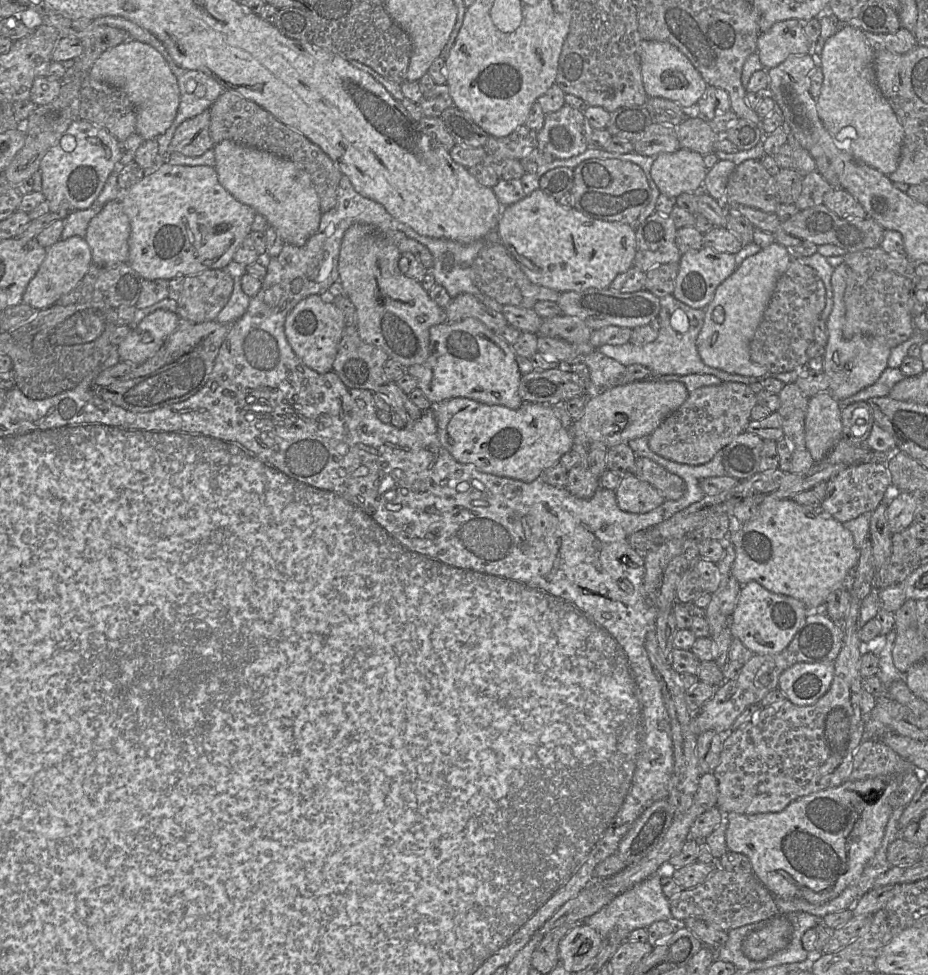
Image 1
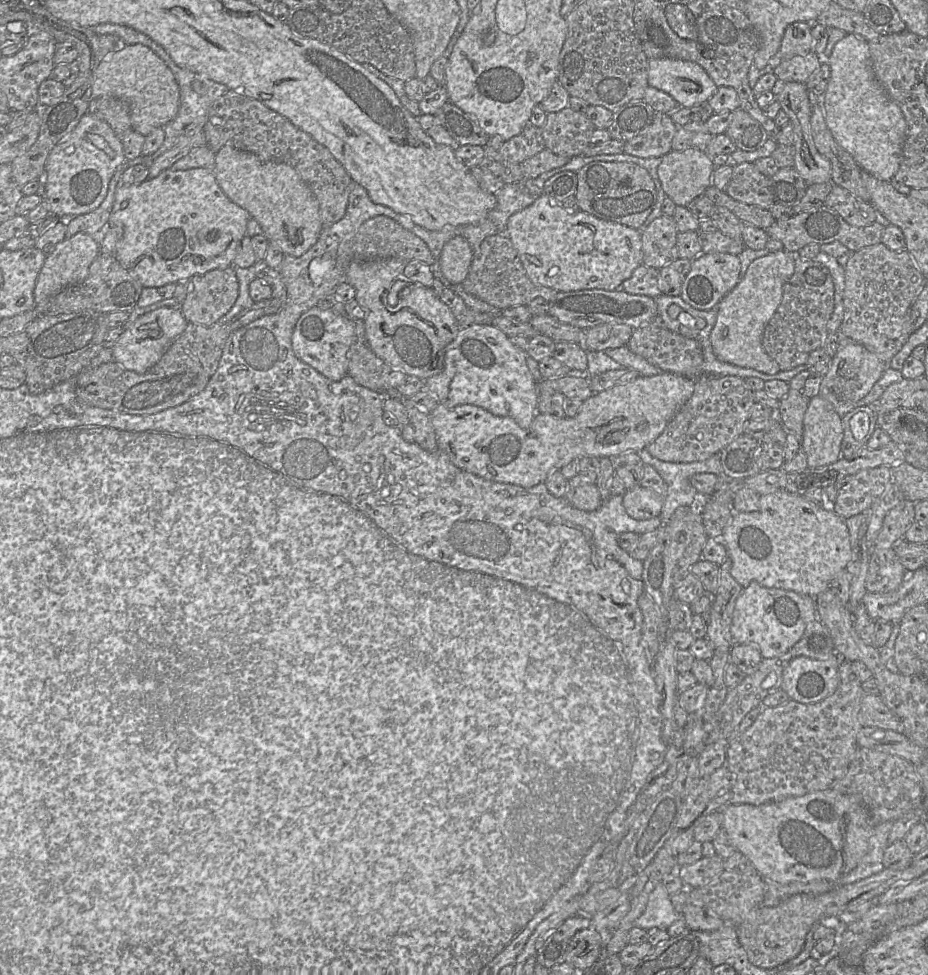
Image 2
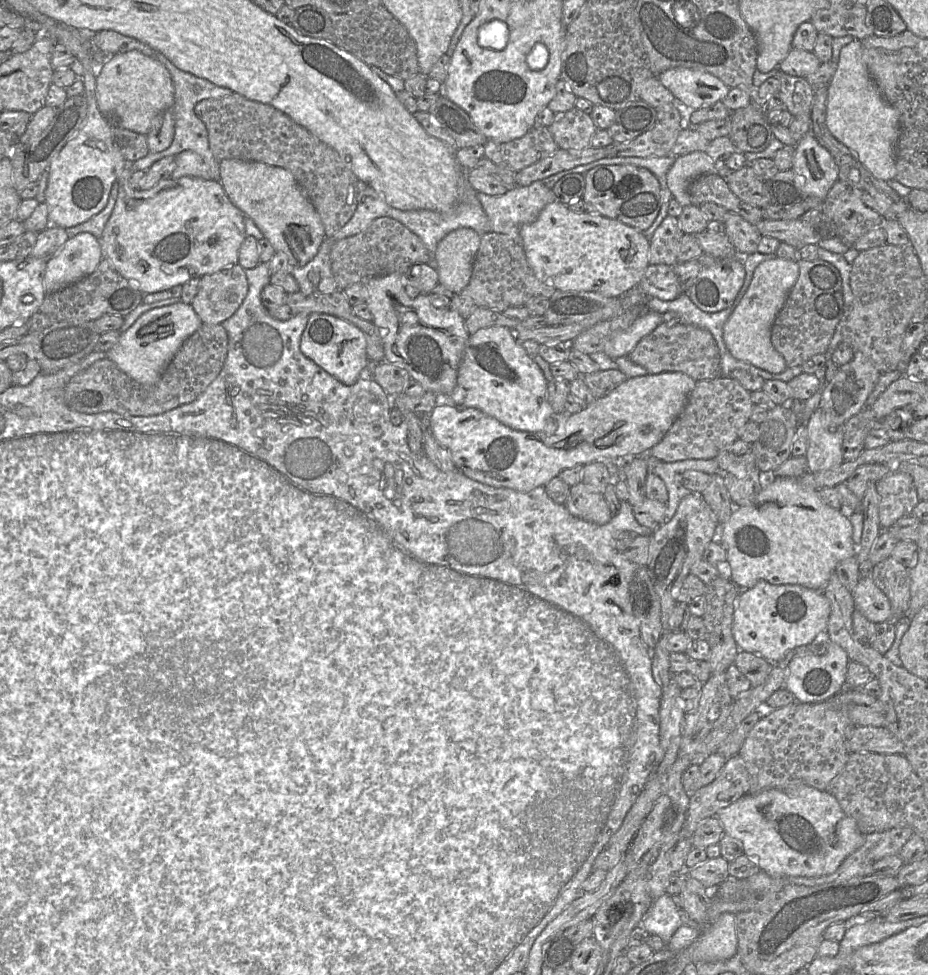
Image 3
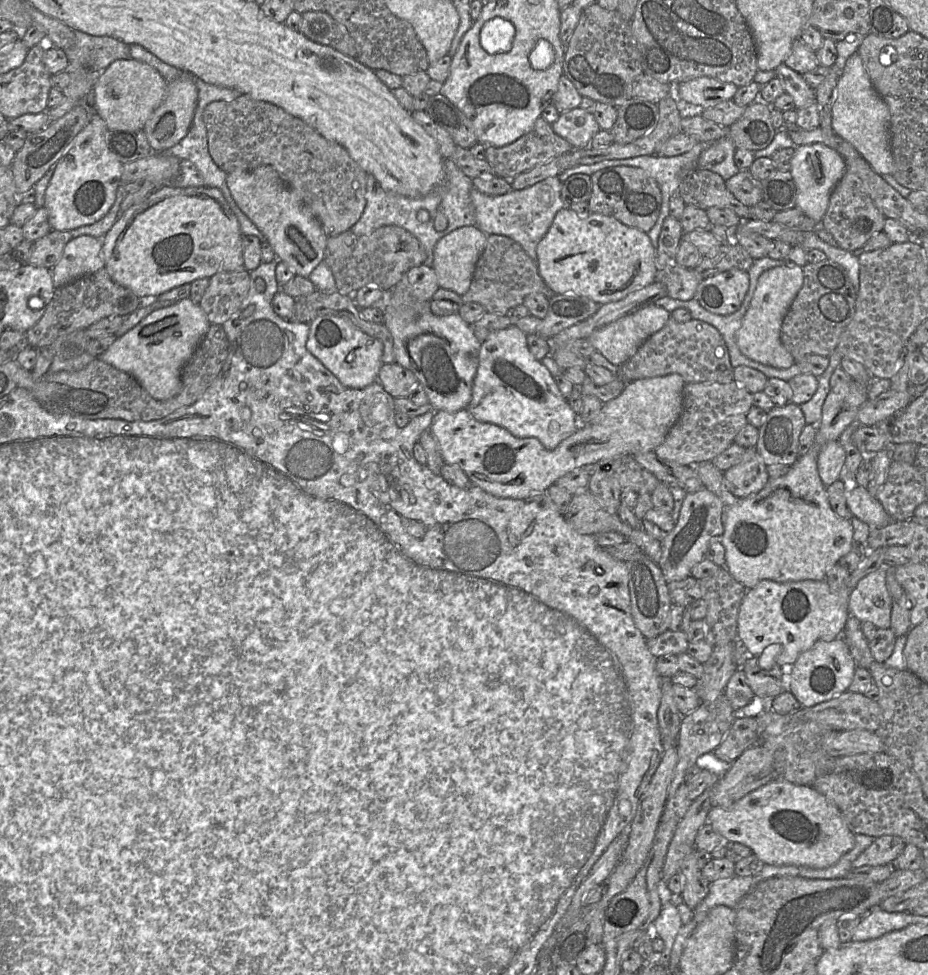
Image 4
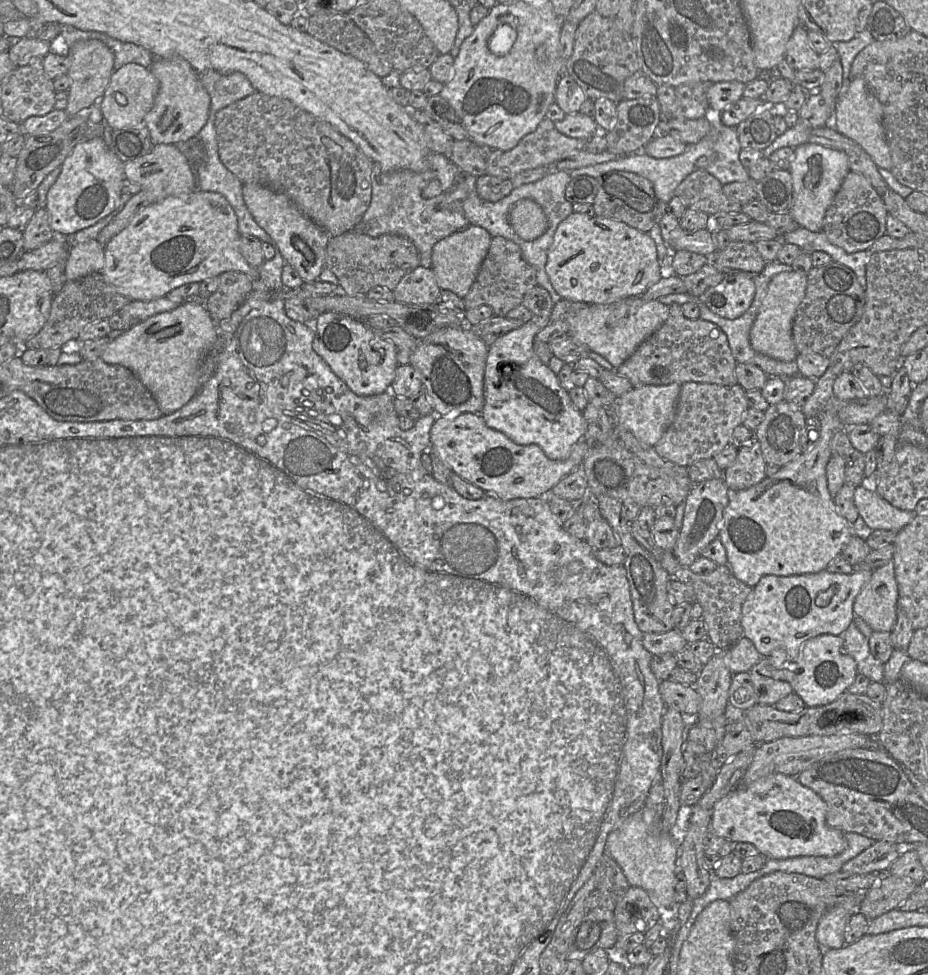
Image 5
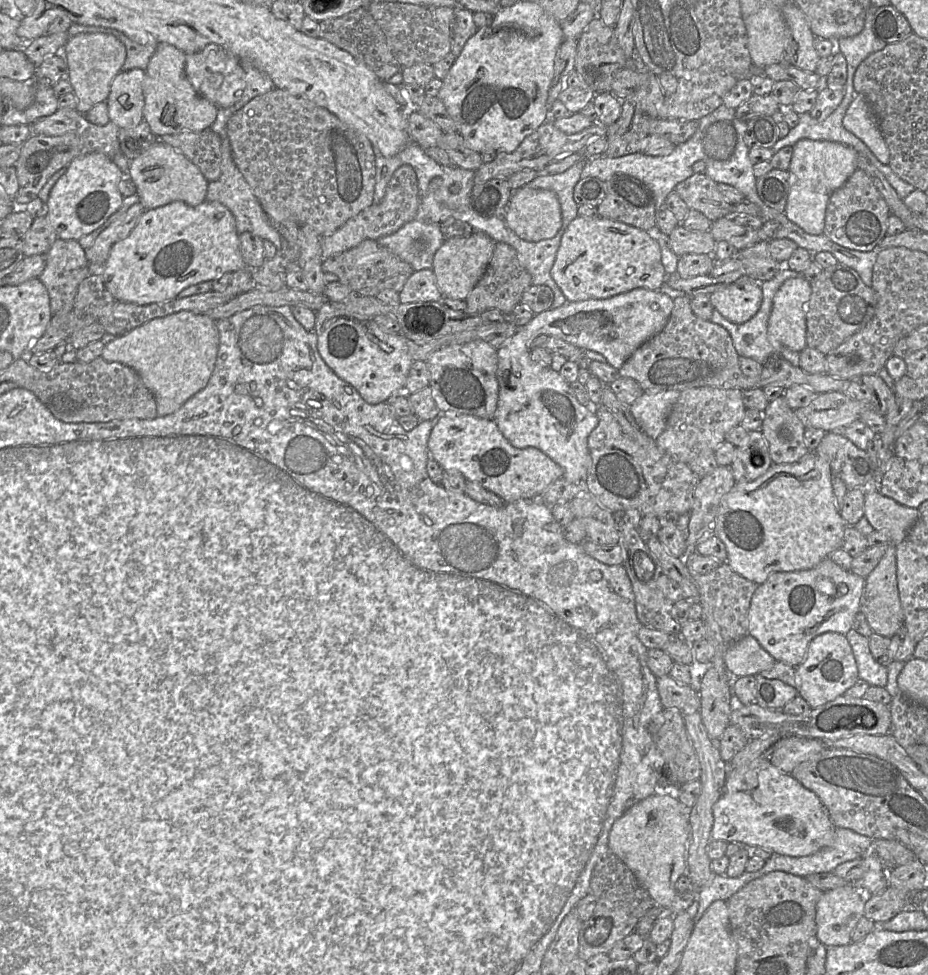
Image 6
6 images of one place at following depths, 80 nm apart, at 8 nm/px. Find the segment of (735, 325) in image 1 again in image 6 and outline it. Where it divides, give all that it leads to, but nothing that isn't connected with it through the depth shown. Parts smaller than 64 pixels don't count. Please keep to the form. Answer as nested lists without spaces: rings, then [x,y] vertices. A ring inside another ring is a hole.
[[[804,277],[789,278],[773,298],[768,321],[768,339],[801,352],[806,345],[806,314],[811,284]]]

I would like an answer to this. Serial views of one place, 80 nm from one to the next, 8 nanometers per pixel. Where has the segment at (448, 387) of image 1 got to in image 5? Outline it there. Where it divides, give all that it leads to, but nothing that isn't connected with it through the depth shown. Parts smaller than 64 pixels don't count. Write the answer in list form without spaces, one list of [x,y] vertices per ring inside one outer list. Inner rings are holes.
[[[534,316],[523,326],[499,337],[488,348],[484,372],[485,403],[481,416],[492,429],[505,434],[514,443],[519,445],[536,444],[552,460],[566,460],[572,446],[583,440],[586,431],[586,422],[582,412],[573,405],[569,393],[563,389],[558,375],[543,364],[533,352],[533,342],[536,334],[549,322],[549,317]]]

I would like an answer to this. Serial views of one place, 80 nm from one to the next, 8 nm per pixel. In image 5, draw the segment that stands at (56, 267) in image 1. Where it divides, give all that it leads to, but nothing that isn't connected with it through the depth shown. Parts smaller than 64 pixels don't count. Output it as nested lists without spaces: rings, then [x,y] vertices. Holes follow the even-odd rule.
[[[91,239],[82,243],[72,243],[68,249],[65,265],[67,280],[77,280],[104,267],[104,246]]]

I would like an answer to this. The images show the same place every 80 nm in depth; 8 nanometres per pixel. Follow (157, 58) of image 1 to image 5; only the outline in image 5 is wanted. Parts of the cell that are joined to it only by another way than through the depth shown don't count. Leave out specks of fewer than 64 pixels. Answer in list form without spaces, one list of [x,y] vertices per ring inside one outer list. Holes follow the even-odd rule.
[[[127,63],[123,65],[112,73],[109,84],[99,101],[99,107],[103,114],[105,124],[113,130],[133,128],[142,124],[145,115],[153,107],[158,89],[159,82],[149,68],[145,68],[136,63]],[[116,92],[125,95],[127,99],[126,105],[121,106],[115,101],[114,94]]]

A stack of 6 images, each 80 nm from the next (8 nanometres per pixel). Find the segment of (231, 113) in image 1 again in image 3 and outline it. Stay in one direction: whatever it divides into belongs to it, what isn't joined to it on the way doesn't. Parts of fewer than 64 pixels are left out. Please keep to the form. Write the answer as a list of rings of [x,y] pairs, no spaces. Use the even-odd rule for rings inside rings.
[[[237,93],[220,99],[202,100],[196,104],[194,111],[206,126],[209,147],[218,162],[223,159],[256,161],[282,167],[291,172],[319,214],[326,237],[334,235],[352,218],[357,207],[358,177],[334,148],[296,124],[286,114],[270,105],[252,101]]]

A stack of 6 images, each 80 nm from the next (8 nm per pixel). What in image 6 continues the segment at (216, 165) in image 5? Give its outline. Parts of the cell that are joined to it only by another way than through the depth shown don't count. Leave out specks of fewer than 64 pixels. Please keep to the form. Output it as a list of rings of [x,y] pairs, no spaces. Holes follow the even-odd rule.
[[[234,107],[219,108],[217,117],[209,129],[217,133],[221,137],[221,175],[218,180],[208,183],[206,200],[216,201],[224,205],[233,214],[236,222],[236,230],[238,235],[243,232],[251,232],[263,240],[271,241],[276,248],[287,248],[287,243],[282,238],[276,225],[271,221],[269,216],[263,210],[259,200],[253,194],[250,186],[237,168],[232,158],[231,146],[227,137],[226,124],[229,118],[237,111]]]

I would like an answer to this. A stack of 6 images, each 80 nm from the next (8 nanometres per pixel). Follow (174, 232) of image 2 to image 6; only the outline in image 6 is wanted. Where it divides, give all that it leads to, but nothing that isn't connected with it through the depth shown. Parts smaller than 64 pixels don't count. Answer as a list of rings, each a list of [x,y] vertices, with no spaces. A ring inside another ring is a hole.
[[[205,200],[195,207],[182,201],[174,201],[145,210],[130,234],[112,245],[109,256],[102,266],[101,276],[105,287],[116,300],[148,305],[175,299],[188,286],[213,281],[227,272],[238,270],[248,270],[259,288],[277,291],[285,287],[285,275],[246,265],[240,251],[235,218],[227,207],[216,201]]]

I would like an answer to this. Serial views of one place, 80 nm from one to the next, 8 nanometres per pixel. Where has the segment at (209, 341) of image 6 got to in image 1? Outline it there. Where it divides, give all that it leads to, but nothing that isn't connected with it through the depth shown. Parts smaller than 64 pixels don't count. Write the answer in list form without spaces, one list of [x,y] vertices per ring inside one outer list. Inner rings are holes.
[[[158,309],[146,317],[118,345],[121,361],[142,364],[162,347],[179,324],[176,312]]]

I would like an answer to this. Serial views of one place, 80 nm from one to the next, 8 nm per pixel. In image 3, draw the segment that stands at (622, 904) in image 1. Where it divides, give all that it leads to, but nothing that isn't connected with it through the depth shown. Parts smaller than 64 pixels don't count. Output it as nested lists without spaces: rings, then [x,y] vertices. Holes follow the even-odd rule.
[[[664,893],[655,899],[639,926],[650,935],[660,936],[666,946],[676,930],[682,925],[679,908],[674,904],[671,895]]]

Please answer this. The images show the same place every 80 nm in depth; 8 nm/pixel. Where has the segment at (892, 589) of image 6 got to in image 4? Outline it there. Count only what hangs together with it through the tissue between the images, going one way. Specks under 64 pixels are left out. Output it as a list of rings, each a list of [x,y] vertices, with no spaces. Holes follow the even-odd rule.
[[[887,564],[862,578],[851,590],[849,599],[850,615],[861,622],[870,622],[876,628],[891,626],[892,599],[886,586]]]

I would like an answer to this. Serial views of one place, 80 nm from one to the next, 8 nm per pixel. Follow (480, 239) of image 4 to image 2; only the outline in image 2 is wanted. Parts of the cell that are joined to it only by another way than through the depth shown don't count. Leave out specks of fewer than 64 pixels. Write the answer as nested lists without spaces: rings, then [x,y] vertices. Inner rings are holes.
[[[455,236],[445,243],[439,264],[442,274],[451,284],[461,284],[466,279],[473,254],[468,241],[462,236]]]

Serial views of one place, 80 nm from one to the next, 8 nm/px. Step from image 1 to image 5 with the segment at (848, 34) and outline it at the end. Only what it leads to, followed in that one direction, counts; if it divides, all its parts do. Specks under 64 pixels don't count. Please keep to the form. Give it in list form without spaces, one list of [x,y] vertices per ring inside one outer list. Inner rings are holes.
[[[862,77],[853,79],[847,92],[838,99],[835,108],[835,130],[855,141],[878,168],[891,171],[892,157],[883,126],[883,107]]]

